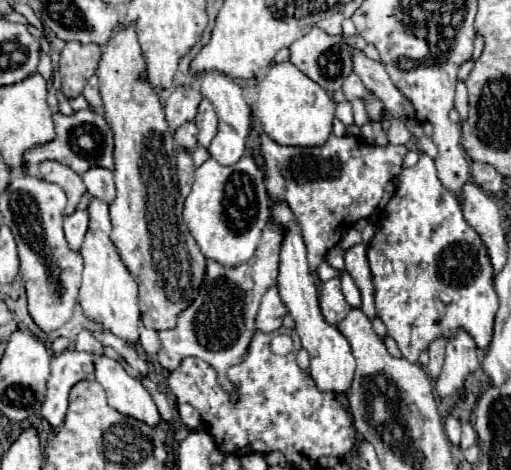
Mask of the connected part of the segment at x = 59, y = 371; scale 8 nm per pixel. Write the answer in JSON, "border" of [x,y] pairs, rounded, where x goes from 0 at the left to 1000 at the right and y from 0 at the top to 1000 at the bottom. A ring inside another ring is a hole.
{"border":[[[125,747],[102,760],[102,798],[94,806],[90,853],[78,883],[98,900],[102,913],[117,909],[133,874],[133,836],[160,811],[176,806],[184,794],[184,755],[157,747]]]}

